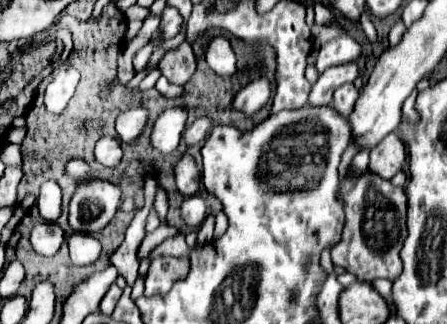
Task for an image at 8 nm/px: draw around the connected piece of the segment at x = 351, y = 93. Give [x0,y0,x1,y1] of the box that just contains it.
[334,84,358,116]

